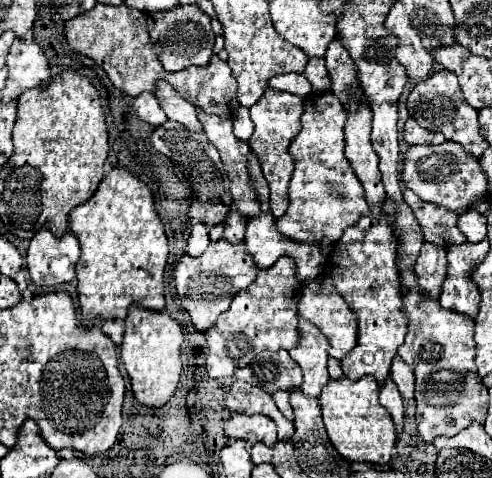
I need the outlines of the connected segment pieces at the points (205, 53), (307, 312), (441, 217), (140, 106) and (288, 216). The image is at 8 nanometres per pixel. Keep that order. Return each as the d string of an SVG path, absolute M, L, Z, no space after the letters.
M178 5L168 13L154 13L150 19L150 39L154 41L158 59L166 71L182 71L190 65L208 65L214 47L214 31L210 27L210 17L198 5Z
M326 273L318 275L316 279L312 279L302 289L302 297L298 301L298 315L302 319L314 323L328 337L328 341L332 345L330 355L336 357L338 361L344 359L352 351L352 345L356 345L356 341L358 341L358 319L356 319L356 313L352 311L348 301L338 293L338 289L334 287L332 277L328 277Z
M404 189L404 199L416 213L416 219L424 231L426 241L436 241L442 245L466 241L466 237L456 229L456 213L440 209L440 205L428 205L420 201L420 197L416 197L416 193L412 193L410 189Z
M142 93L142 95L138 95L138 97L134 99L134 109L136 109L136 113L138 113L140 119L148 121L148 123L154 125L154 127L160 127L160 125L164 125L164 121L168 121L164 109L160 107L158 99L156 99L152 93Z
M320 93L320 97L312 97L304 101L304 113L302 113L302 129L292 139L288 153L294 157L294 173L290 179L290 207L284 213L284 217L276 219L276 225L280 233L286 237L292 237L294 241L304 243L336 243L344 229L348 225L354 225L360 215L368 215L368 205L364 201L364 189L358 183L356 175L352 173L352 167L348 165L348 159L344 157L344 123L346 123L346 111L340 103L340 99L334 93Z

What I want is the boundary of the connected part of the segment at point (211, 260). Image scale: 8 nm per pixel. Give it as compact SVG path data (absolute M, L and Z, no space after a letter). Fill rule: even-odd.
M222 237L218 241L212 241L206 253L200 257L184 255L176 267L174 281L182 307L190 313L196 331L210 329L216 323L216 317L228 309L234 295L248 289L248 285L256 279L256 273L258 267L254 263L254 257L248 253L244 241L232 243Z

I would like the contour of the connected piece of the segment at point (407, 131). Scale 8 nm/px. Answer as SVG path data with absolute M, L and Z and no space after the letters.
M412 117L404 125L404 139L410 145L440 145L446 141L446 137L442 133L420 127Z

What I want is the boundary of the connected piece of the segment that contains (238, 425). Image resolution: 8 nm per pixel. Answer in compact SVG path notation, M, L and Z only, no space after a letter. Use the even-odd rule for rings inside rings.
M234 413L224 425L224 433L230 439L244 439L250 443L264 441L272 445L276 441L276 425L270 417L264 415L240 415Z

